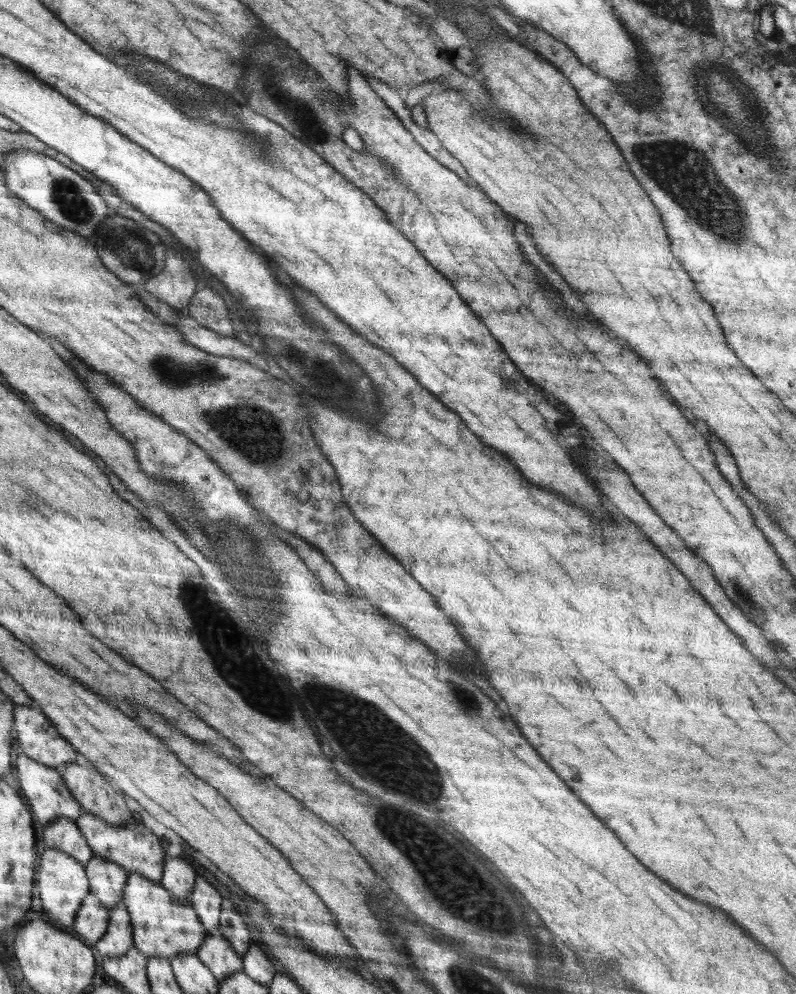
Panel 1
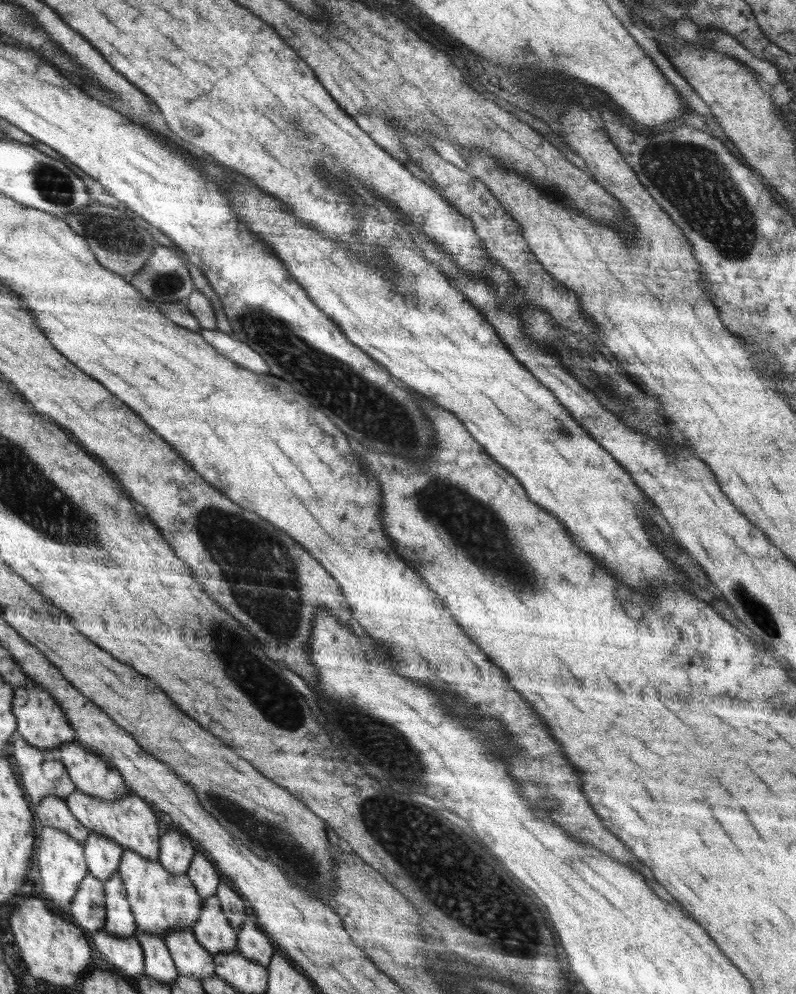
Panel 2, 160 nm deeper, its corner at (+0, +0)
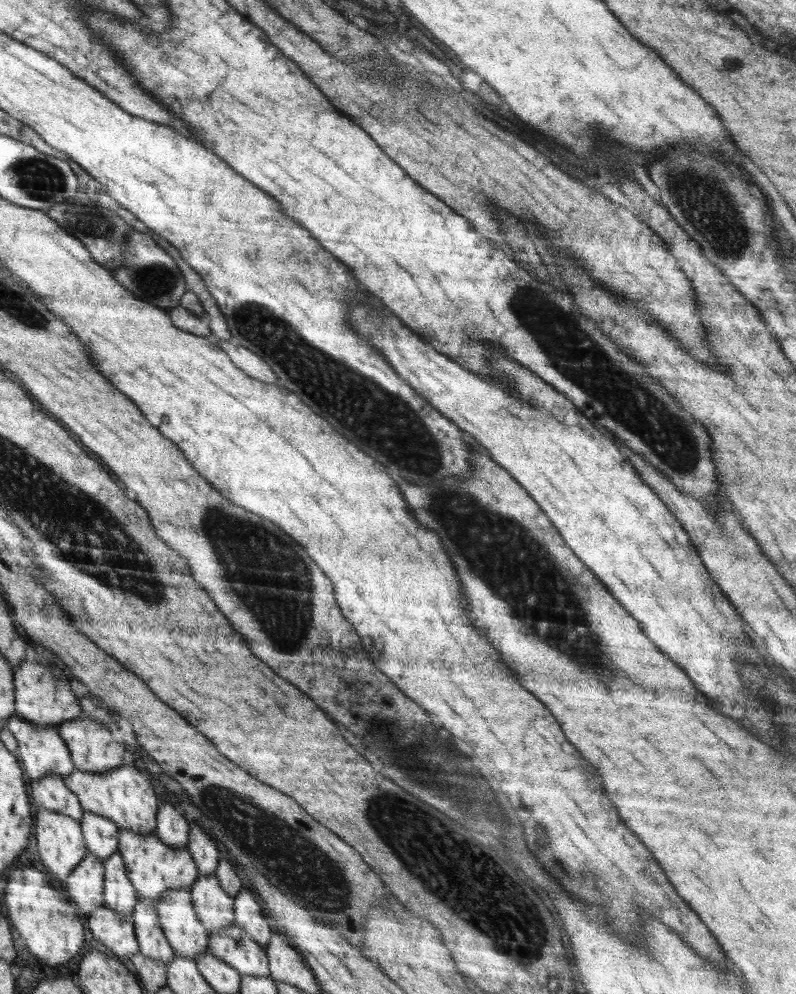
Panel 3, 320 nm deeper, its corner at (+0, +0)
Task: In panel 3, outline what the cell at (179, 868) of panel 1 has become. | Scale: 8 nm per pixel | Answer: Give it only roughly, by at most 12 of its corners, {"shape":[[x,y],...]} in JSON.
{"shape":[[167,798],[160,803],[159,837],[187,848],[189,825]]}

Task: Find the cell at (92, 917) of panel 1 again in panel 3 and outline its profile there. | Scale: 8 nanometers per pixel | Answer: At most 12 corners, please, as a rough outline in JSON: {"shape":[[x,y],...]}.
{"shape":[[87,851],[65,880],[68,896],[89,916],[106,904],[106,865]]}

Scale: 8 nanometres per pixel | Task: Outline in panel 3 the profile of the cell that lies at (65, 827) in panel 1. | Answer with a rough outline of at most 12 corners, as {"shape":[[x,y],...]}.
{"shape":[[58,774],[32,782],[32,800],[81,824],[83,808]]}

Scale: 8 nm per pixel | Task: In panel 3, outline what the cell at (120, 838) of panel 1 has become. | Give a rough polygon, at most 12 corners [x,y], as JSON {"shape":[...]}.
{"shape":[[131,764],[75,770],[66,788],[84,811],[150,836],[158,798]]}

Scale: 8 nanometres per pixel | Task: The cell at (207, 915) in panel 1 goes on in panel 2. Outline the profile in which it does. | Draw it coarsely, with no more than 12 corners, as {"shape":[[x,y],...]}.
{"shape":[[196,850],[186,873],[202,902],[217,896],[214,862]]}

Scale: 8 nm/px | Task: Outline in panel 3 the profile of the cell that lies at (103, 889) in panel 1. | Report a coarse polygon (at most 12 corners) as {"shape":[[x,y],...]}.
{"shape":[[83,811],[87,850],[106,864],[119,850],[119,828]]}

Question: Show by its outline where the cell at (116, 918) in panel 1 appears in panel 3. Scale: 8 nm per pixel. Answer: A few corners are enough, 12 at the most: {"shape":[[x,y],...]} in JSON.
{"shape":[[118,850],[106,860],[106,905],[132,915],[136,889]]}

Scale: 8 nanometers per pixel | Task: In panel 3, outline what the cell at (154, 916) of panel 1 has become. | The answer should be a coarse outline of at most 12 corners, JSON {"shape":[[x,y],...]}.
{"shape":[[119,830],[137,902],[158,906],[189,891],[199,869],[189,850],[156,834]]}

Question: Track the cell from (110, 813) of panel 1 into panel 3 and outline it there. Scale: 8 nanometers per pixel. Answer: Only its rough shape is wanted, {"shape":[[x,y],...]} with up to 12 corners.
{"shape":[[104,720],[59,726],[75,770],[106,774],[124,761]]}

